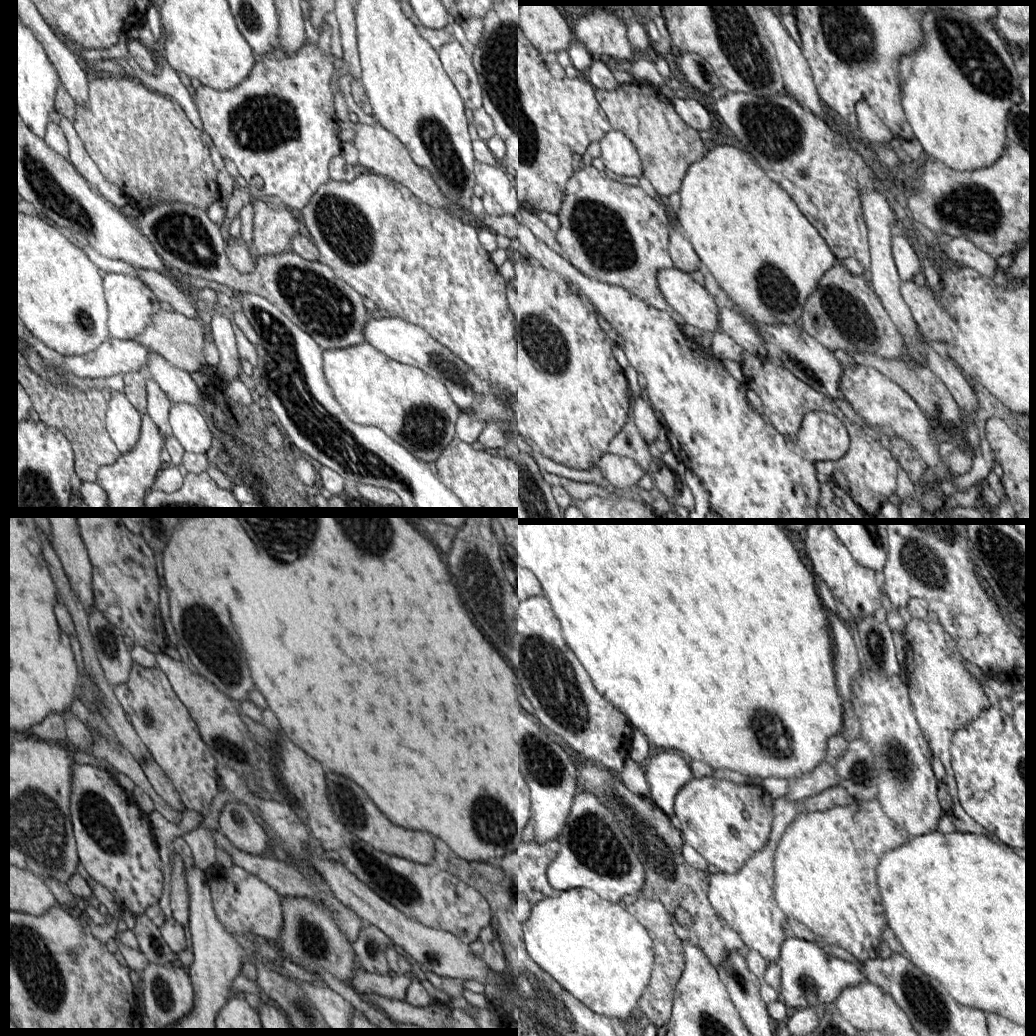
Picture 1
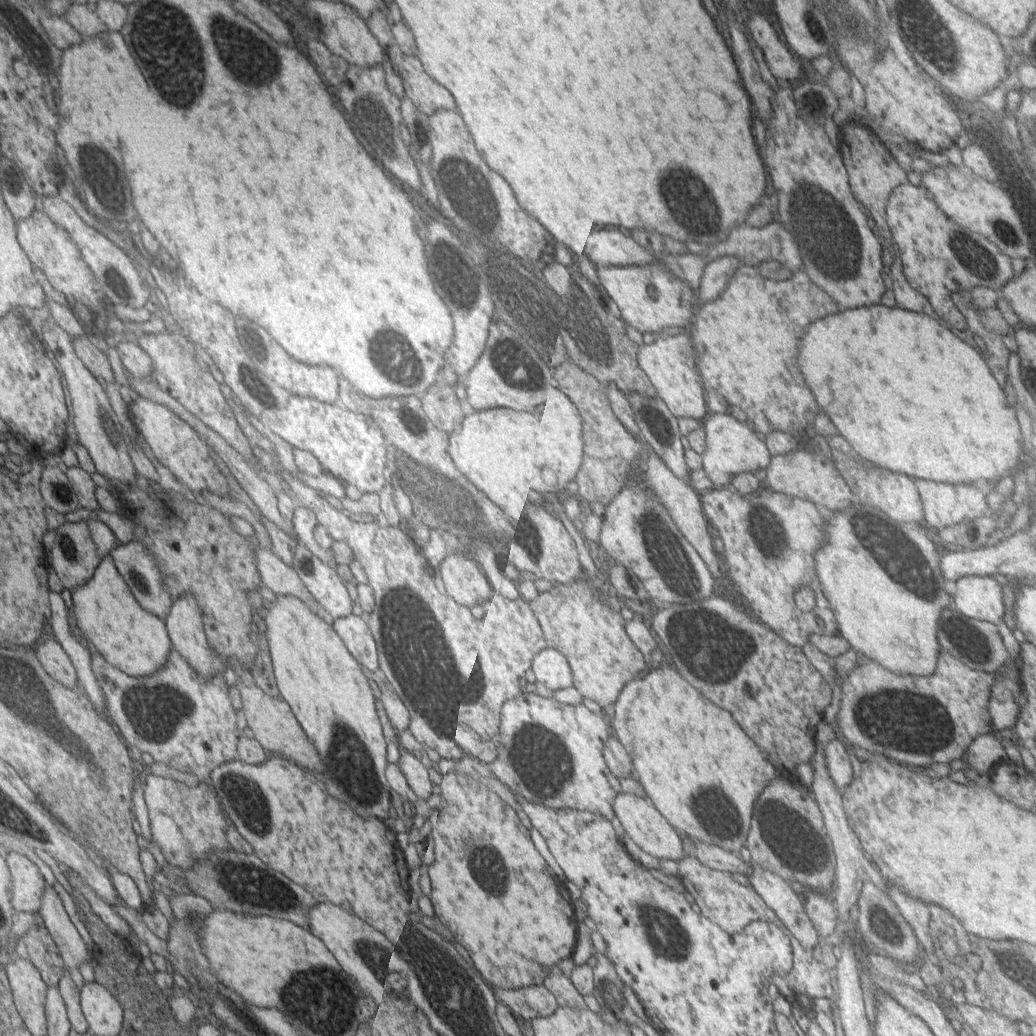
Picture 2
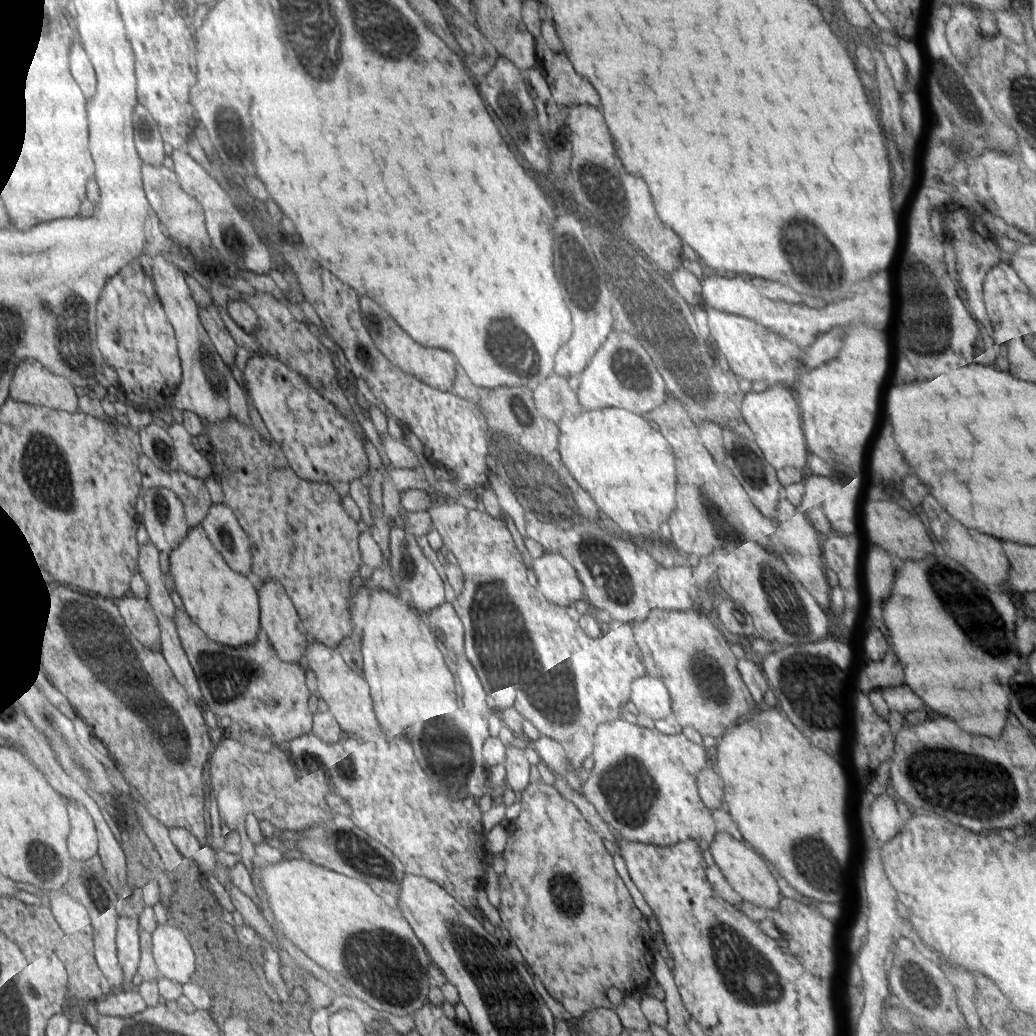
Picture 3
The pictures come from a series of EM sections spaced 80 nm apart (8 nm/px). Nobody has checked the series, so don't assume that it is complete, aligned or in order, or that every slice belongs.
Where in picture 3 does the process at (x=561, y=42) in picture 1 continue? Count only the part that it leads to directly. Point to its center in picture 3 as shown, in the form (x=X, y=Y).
(x=557, y=579)

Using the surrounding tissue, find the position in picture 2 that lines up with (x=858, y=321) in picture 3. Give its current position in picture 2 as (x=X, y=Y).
(x=729, y=254)

